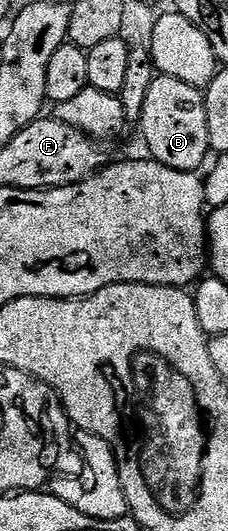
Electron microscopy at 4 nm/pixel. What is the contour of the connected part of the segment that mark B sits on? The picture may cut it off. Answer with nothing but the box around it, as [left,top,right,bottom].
[140,75,211,172]

